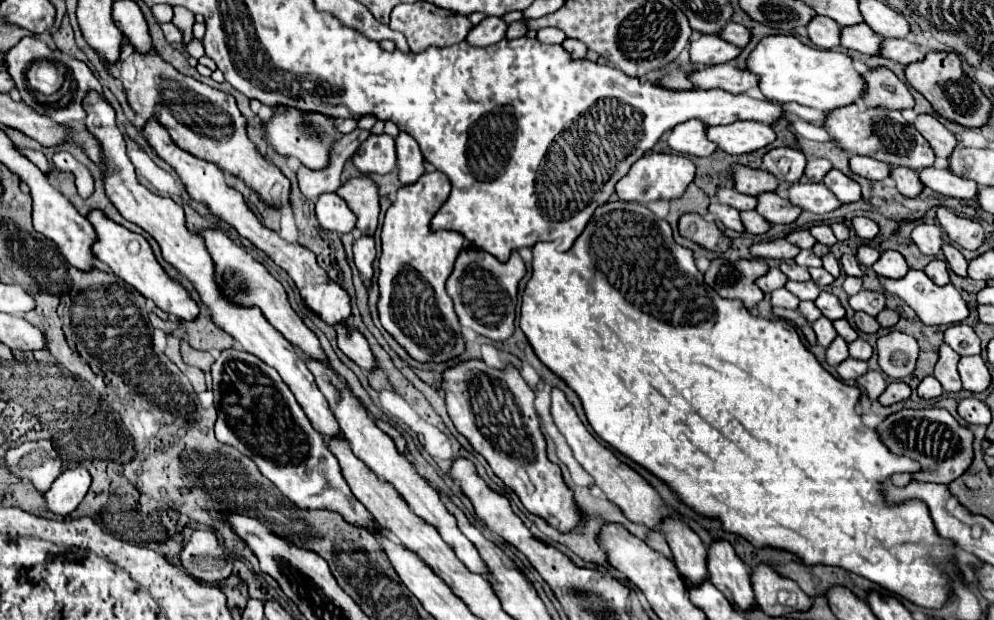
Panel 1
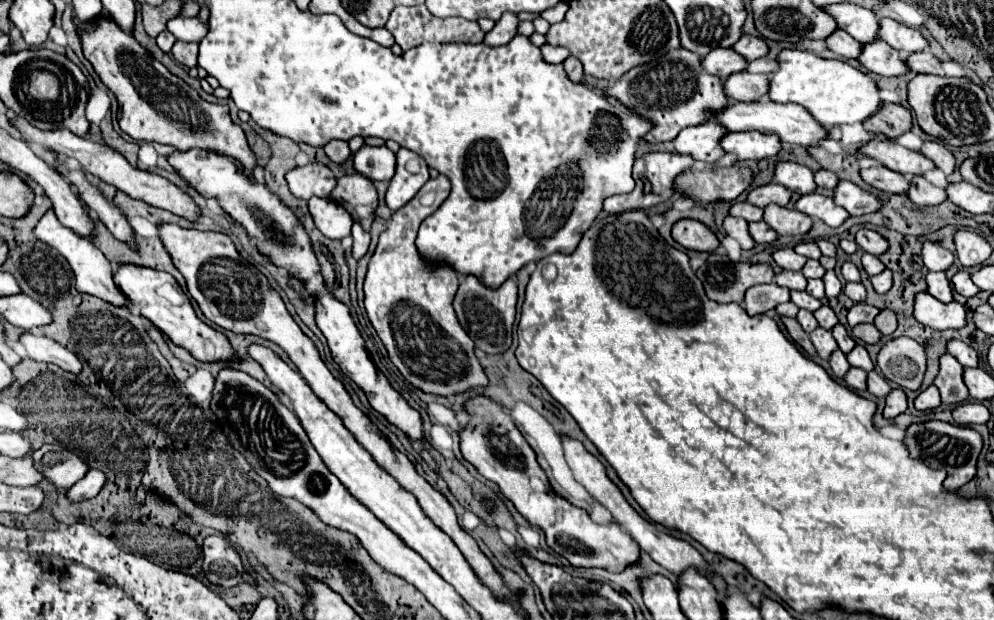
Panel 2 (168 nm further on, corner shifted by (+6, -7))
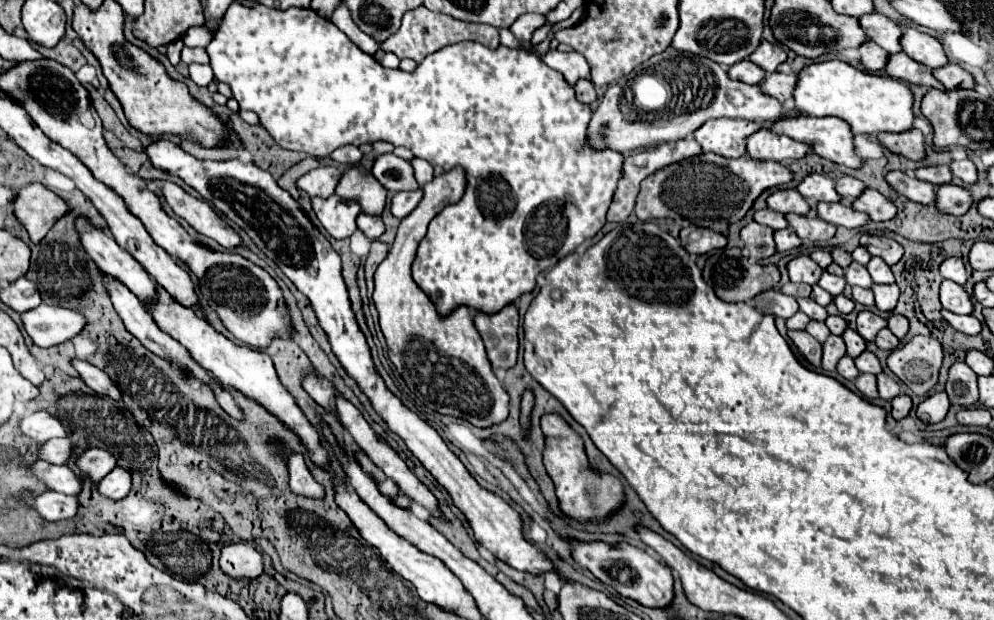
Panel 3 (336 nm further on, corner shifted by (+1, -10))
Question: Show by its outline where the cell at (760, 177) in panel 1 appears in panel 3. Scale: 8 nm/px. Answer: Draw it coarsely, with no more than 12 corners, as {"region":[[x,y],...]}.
{"region":[[795,189],[775,191],[767,205],[779,213],[809,213],[809,203]]}

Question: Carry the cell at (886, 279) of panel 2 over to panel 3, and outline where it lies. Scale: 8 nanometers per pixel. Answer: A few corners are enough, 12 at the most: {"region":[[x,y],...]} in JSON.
{"region":[[873,285],[879,311],[893,311],[899,299],[899,287]]}

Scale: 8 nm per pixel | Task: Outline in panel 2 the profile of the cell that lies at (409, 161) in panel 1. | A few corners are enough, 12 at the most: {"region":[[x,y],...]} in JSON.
{"region":[[408,148],[396,152],[386,192],[390,210],[402,208],[430,178],[426,162]]}

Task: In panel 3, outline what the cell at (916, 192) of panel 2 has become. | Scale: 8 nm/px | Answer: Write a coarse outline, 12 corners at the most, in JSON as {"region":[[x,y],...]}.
{"region":[[937,187],[935,207],[943,213],[965,215],[973,203],[969,189]]}

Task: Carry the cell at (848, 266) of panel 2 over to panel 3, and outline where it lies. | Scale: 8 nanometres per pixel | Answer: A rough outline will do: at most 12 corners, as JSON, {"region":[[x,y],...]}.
{"region":[[855,261],[845,269],[849,285],[871,289],[867,267]]}

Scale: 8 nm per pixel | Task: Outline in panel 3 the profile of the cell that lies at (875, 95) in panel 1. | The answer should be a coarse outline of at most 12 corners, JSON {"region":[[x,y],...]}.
{"region":[[919,129],[879,133],[891,153],[921,161],[927,155]]}

